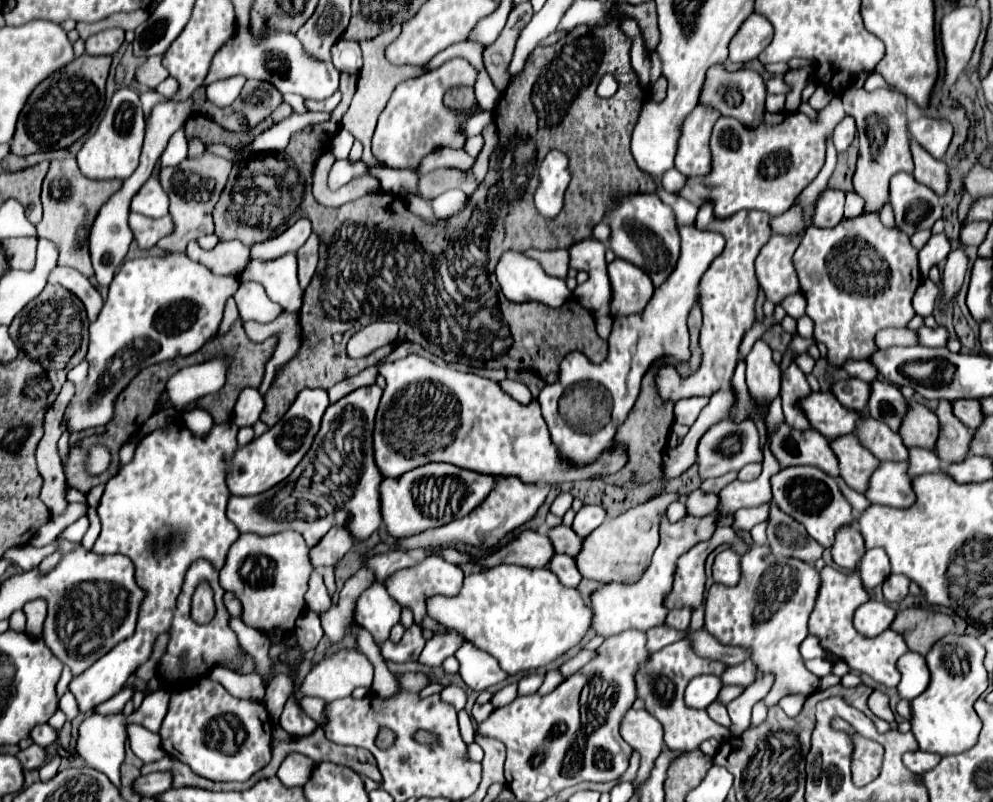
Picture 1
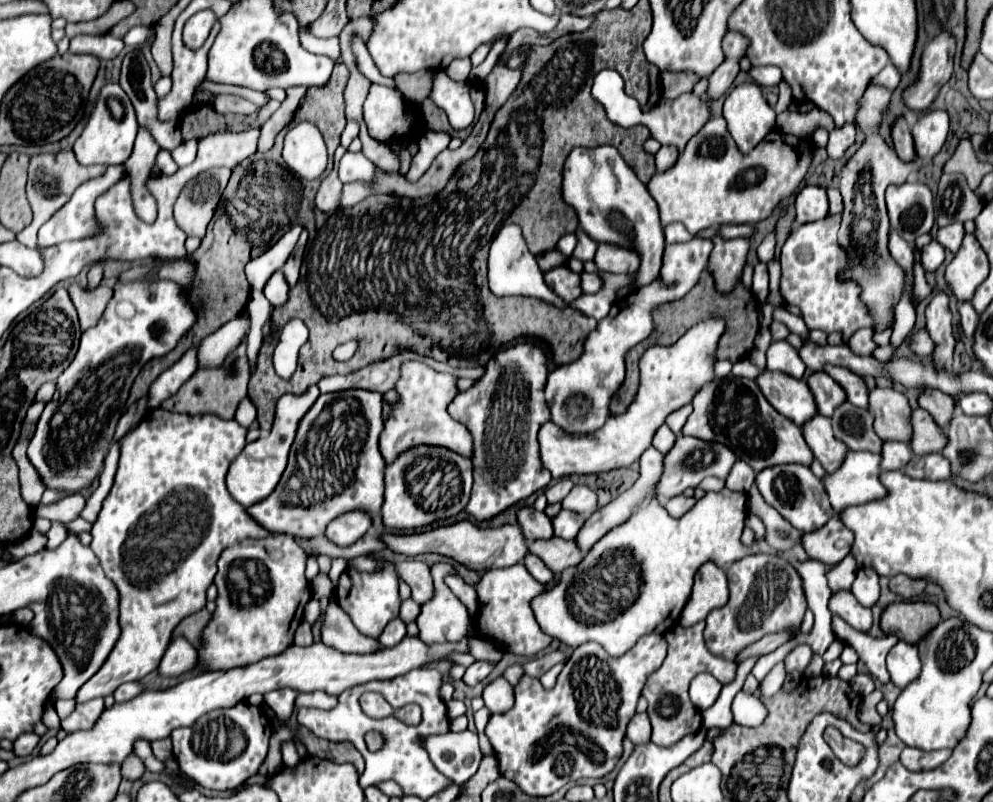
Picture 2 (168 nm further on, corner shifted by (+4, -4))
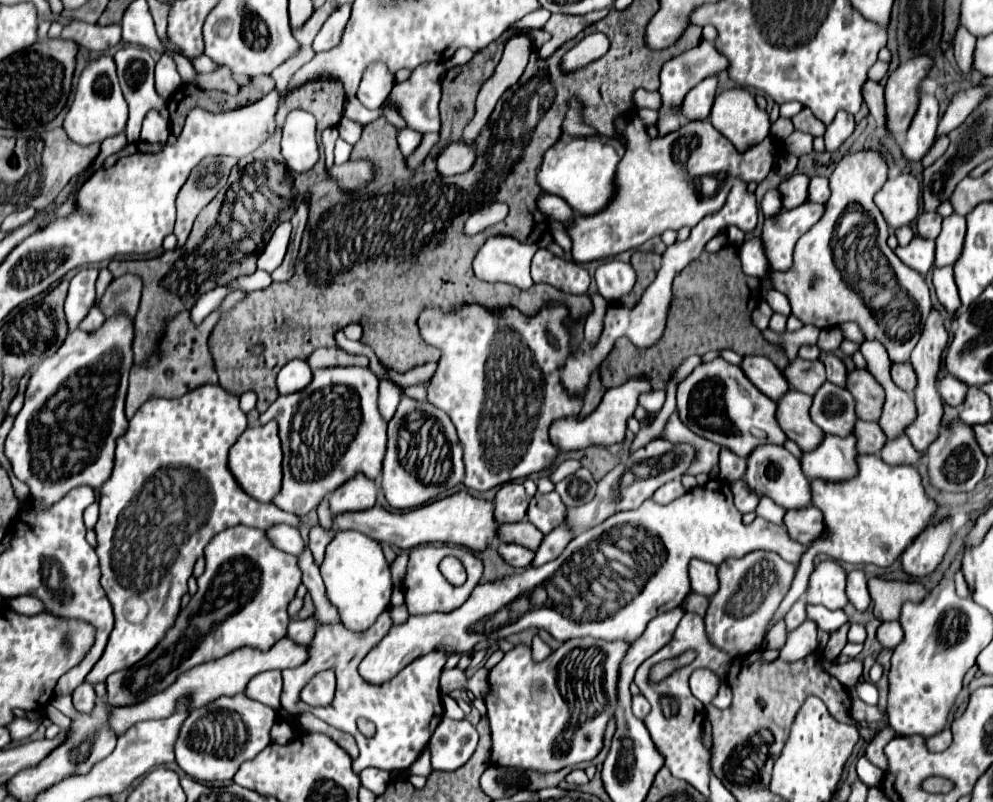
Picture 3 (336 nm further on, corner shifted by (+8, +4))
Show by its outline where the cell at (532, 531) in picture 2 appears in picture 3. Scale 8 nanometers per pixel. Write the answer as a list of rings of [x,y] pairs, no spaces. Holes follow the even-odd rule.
[[[506,483],[496,493],[496,521],[498,523],[520,523],[526,521],[526,507],[530,497],[520,483]]]

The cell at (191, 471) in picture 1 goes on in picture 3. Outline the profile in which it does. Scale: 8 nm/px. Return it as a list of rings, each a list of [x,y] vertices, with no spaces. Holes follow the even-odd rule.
[[[204,385],[180,399],[148,399],[130,419],[126,433],[116,439],[114,467],[108,481],[100,487],[100,519],[94,527],[102,587],[114,607],[116,621],[102,659],[92,667],[90,675],[86,675],[88,683],[102,683],[108,675],[132,667],[162,641],[166,629],[172,627],[178,617],[182,597],[188,593],[188,579],[194,563],[204,555],[204,549],[214,535],[236,525],[258,527],[264,531],[278,523],[296,529],[300,527],[302,521],[296,515],[286,513],[272,503],[258,503],[248,497],[228,471],[228,451],[244,429],[246,415],[238,407],[238,397],[220,385]],[[132,595],[138,595],[148,603],[148,615],[142,623],[128,623],[124,615],[124,605]]]

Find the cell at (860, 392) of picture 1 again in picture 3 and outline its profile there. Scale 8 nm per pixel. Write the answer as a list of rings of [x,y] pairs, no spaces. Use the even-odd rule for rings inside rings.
[[[796,359],[792,363],[786,365],[784,369],[792,389],[806,393],[806,395],[814,395],[814,391],[818,391],[818,387],[822,383],[826,383],[826,371],[822,361],[804,361],[804,359]]]

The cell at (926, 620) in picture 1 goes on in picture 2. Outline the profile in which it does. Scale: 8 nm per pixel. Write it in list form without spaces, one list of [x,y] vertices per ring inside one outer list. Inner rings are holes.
[[[924,601],[890,603],[880,617],[880,629],[908,643],[918,643],[934,625],[940,623],[938,607]]]

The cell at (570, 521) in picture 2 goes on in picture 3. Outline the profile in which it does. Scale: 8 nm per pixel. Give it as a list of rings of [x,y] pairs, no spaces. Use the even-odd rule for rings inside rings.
[[[552,491],[548,495],[536,493],[530,499],[528,521],[532,525],[536,525],[544,535],[550,533],[554,527],[562,525],[562,519],[566,519],[566,505],[562,503],[562,499],[556,491]]]

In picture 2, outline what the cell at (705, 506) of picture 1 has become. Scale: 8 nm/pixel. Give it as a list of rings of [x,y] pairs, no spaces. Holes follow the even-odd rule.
[[[678,495],[678,497],[672,497],[664,503],[666,511],[672,515],[672,517],[678,517],[678,515],[684,515],[686,509],[690,509],[692,505],[696,503],[694,497],[686,497],[686,495]]]

